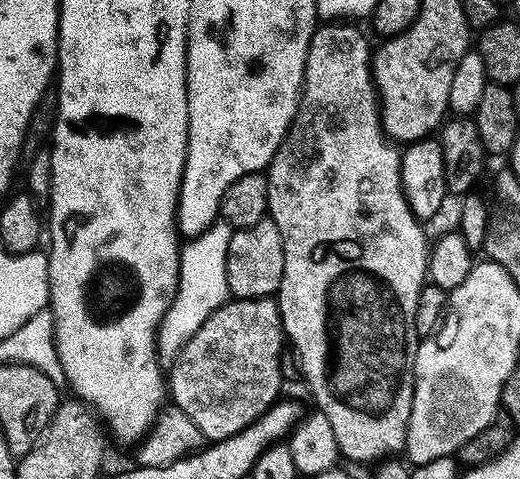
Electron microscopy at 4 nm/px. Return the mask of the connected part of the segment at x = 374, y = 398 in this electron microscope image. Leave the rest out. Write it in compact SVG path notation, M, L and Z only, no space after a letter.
M324 21L317 26L314 34L310 37L310 49L306 49L306 69L304 70L304 88L300 91L300 104L296 109L296 115L292 119L290 129L286 133L286 137L282 141L282 145L278 145L278 149L274 153L274 157L269 161L266 168L268 177L268 213L267 218L274 221L274 225L278 225L278 233L282 233L282 253L284 254L284 264L282 265L282 281L280 282L280 290L275 296L276 304L280 306L280 320L284 326L284 338L290 344L291 350L296 356L299 366L299 374L304 379L304 383L308 386L308 391L312 394L315 410L320 411L330 421L331 428L334 429L334 441L338 441L338 449L341 456L352 463L372 463L387 460L389 457L395 456L397 453L404 451L404 442L406 441L406 433L408 432L408 422L410 421L410 405L414 401L414 361L416 360L416 349L418 346L418 336L414 329L414 308L418 306L418 293L424 288L426 276L428 274L428 253L430 250L430 239L424 236L421 220L416 218L415 213L410 209L410 205L404 196L404 190L400 184L400 156L401 148L397 146L393 140L384 134L384 126L380 124L380 97L376 94L376 82L372 80L372 57L374 54L373 44L368 44L368 39L355 27L352 21Z

